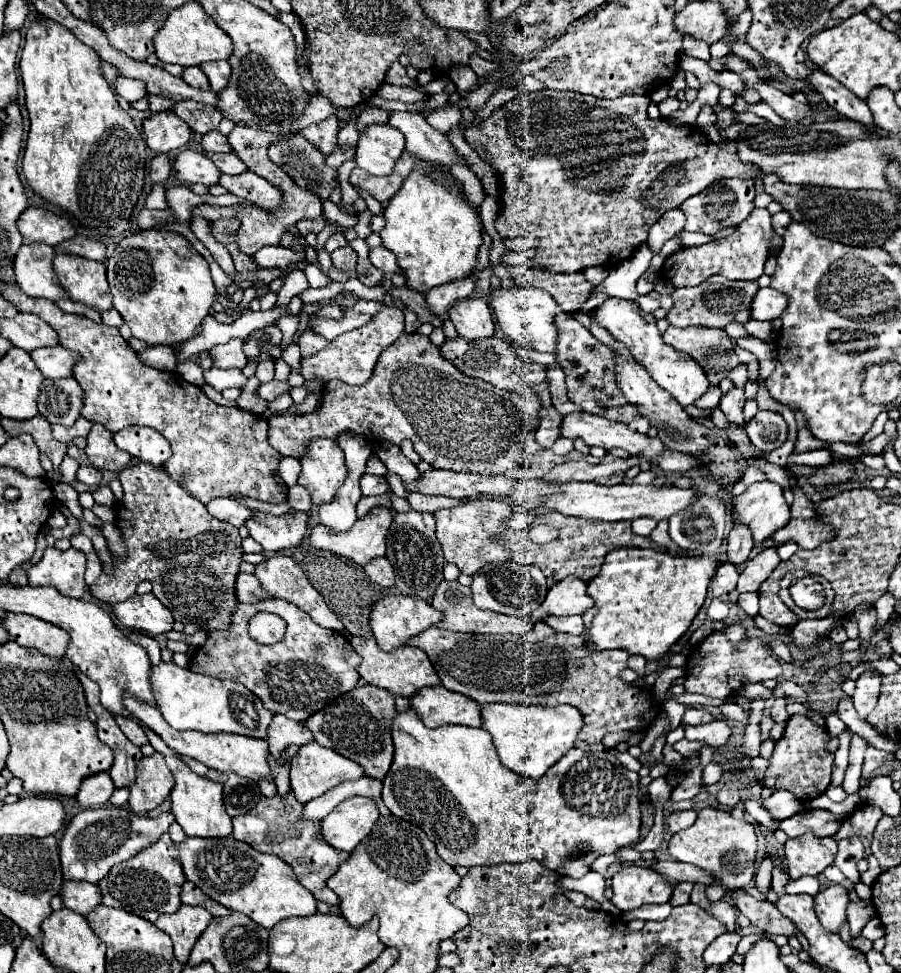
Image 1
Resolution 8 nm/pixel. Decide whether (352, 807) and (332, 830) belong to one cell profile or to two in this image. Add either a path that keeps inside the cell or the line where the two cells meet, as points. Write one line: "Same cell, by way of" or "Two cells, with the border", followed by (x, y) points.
Same cell, by way of (343, 819)

